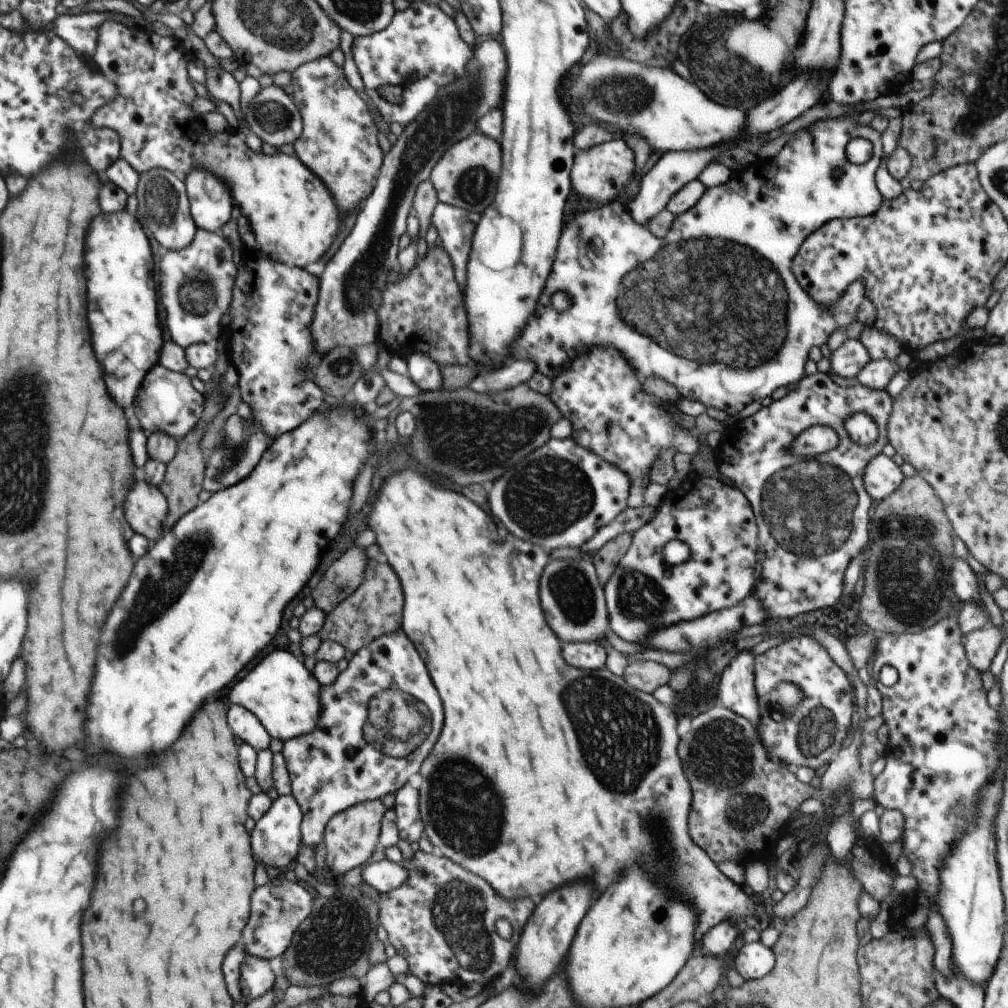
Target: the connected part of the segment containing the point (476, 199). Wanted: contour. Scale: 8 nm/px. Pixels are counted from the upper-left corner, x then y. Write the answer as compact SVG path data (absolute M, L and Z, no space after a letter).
M476 132L451 146L434 165L429 179L440 201L482 215L488 204L494 200L500 170L502 170L500 144Z

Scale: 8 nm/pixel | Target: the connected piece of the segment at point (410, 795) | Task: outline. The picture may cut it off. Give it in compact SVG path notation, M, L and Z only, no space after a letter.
M406 783L395 792L394 810L397 814L399 835L409 843L420 840L422 832L425 832L419 798L419 790L412 787L410 783Z

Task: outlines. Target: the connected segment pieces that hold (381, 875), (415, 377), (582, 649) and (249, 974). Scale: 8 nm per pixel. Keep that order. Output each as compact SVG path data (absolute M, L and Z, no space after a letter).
M388 859L367 864L363 869L363 881L378 890L380 894L393 891L402 886L409 877L402 863L395 863Z
M412 353L406 356L408 376L422 391L435 391L443 388L441 368L429 356Z
M600 643L568 644L562 648L562 656L570 666L582 670L606 668L606 650Z
M246 956L246 966L242 966L242 982L246 984L246 1004L254 998L260 998L274 986L274 972L267 960Z

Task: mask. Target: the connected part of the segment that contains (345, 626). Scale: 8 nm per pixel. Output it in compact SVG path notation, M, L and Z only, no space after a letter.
M370 559L362 584L326 615L324 626L318 636L322 641L338 642L348 652L358 652L374 639L401 629L402 604L402 586L394 570L386 562L382 562L382 559Z

